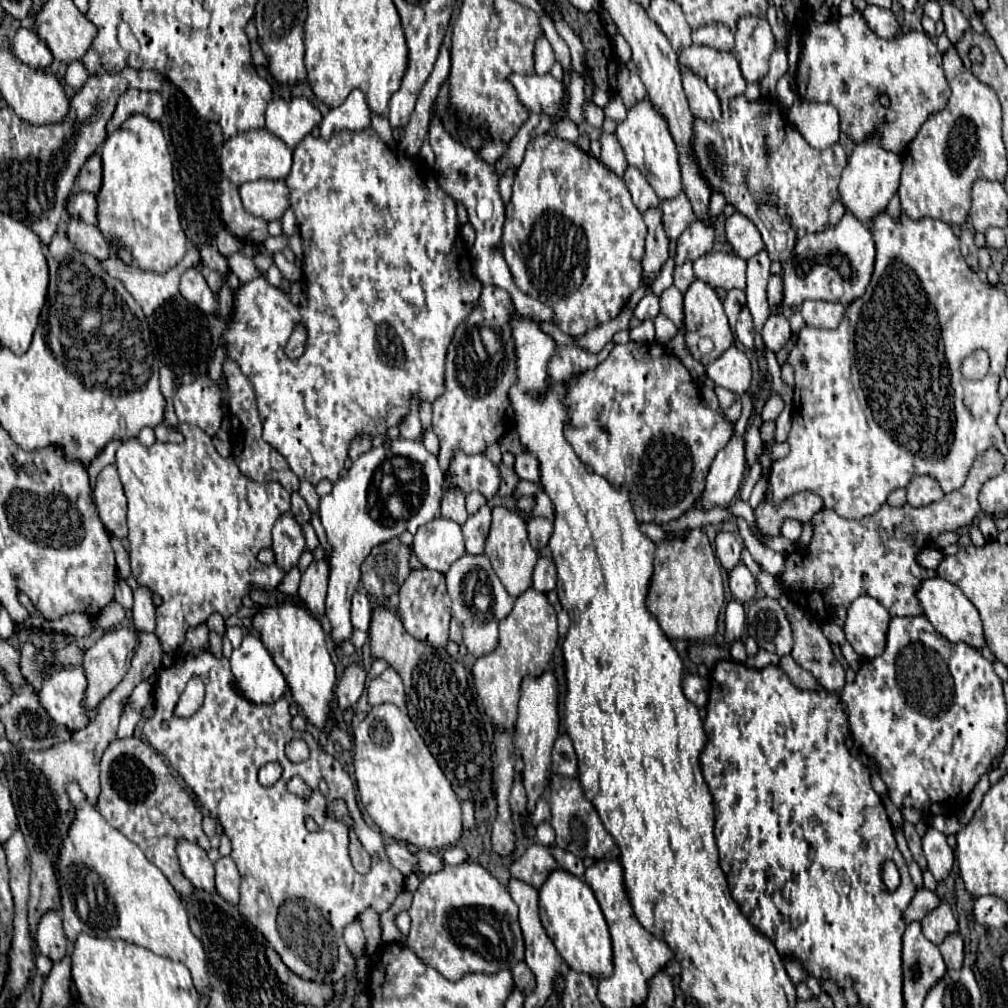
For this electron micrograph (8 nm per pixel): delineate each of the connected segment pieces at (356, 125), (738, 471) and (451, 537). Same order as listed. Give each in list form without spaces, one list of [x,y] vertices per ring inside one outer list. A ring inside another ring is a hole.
[[[353,90],[347,100],[331,108],[327,116],[323,116],[319,128],[321,138],[331,138],[333,134],[341,130],[365,130],[371,124],[371,110],[367,106],[367,100],[361,90]]]
[[[733,436],[731,442],[715,456],[705,478],[705,490],[697,498],[695,508],[709,510],[713,506],[727,506],[737,494],[745,476],[745,440]]]
[[[437,516],[417,530],[411,550],[425,568],[447,572],[449,566],[465,554],[461,526],[449,518]]]

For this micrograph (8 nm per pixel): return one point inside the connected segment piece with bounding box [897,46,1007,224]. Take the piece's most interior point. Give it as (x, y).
(962, 143)

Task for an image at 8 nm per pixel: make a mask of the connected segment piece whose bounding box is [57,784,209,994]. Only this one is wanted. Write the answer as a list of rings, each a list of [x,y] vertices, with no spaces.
[[[77,784],[69,786],[69,798],[75,804],[75,820],[69,828],[69,836],[63,840],[63,848],[61,848],[61,856],[57,864],[61,904],[63,904],[61,914],[63,914],[63,928],[67,938],[73,942],[79,932],[87,932],[97,938],[121,938],[121,940],[145,946],[159,956],[183,962],[191,972],[197,992],[205,994],[209,990],[209,970],[205,962],[205,950],[201,942],[193,936],[189,928],[187,910],[183,902],[179,900],[171,882],[153,862],[145,858],[145,854],[139,850],[135,842],[131,842],[117,828],[105,822],[99,810],[85,800],[85,794],[79,790]]]

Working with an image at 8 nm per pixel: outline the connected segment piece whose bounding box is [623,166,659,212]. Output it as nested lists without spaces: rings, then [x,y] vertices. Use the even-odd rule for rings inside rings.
[[[627,166],[625,174],[623,174],[623,182],[627,184],[633,204],[639,208],[639,212],[659,206],[659,198],[655,194],[655,190],[651,188],[651,184],[645,180],[645,176],[635,166]]]

